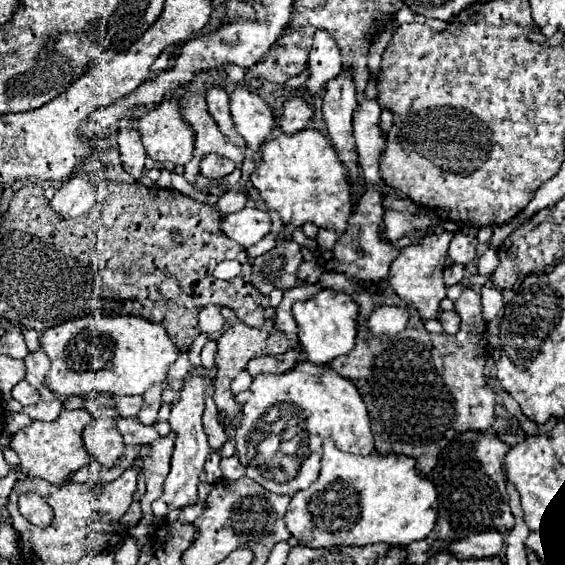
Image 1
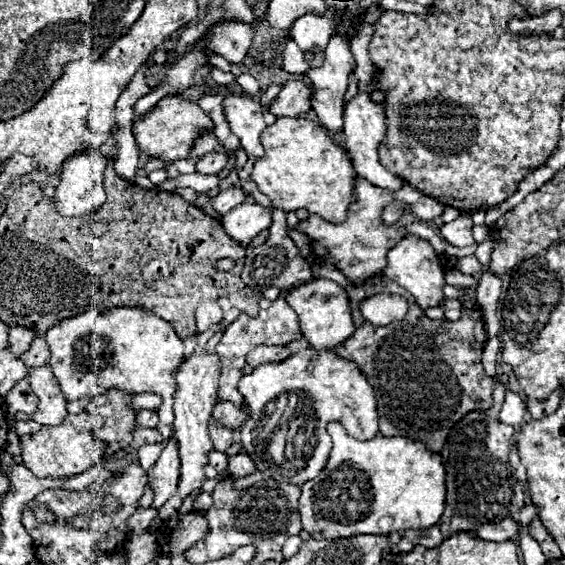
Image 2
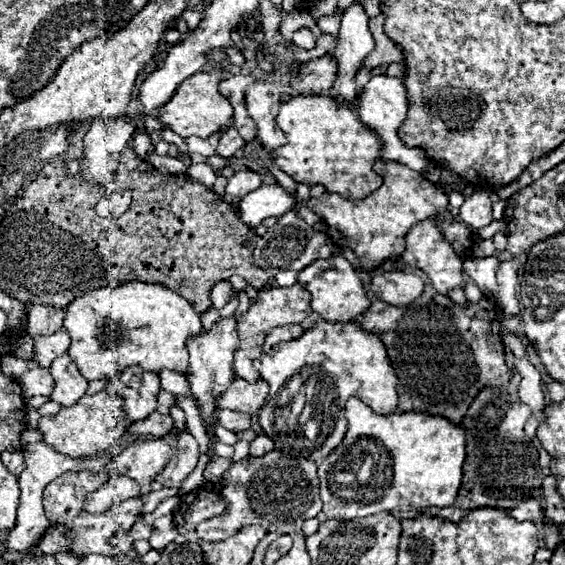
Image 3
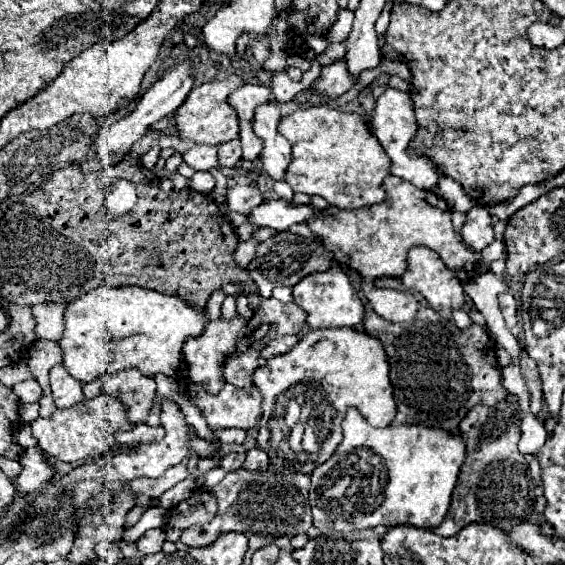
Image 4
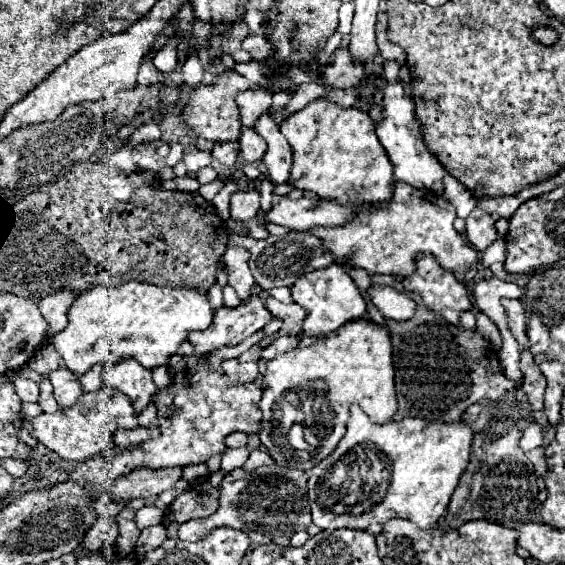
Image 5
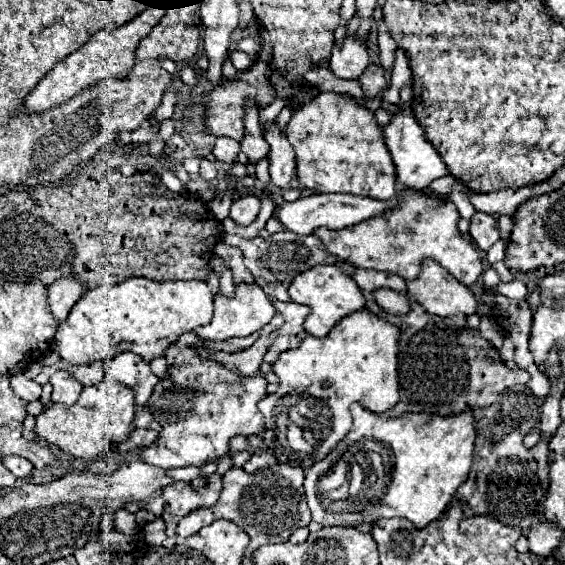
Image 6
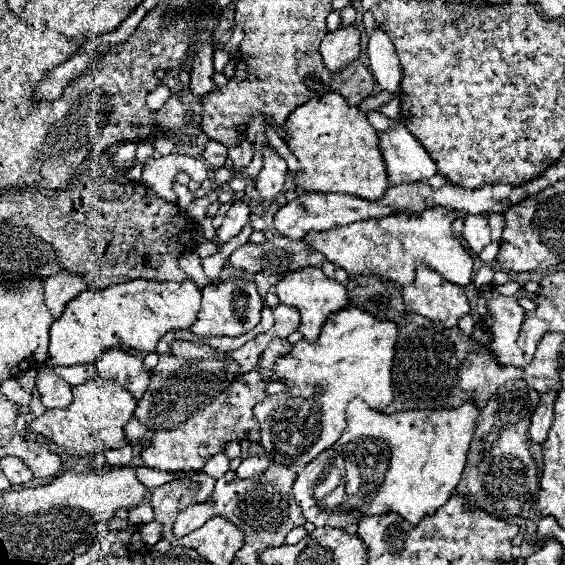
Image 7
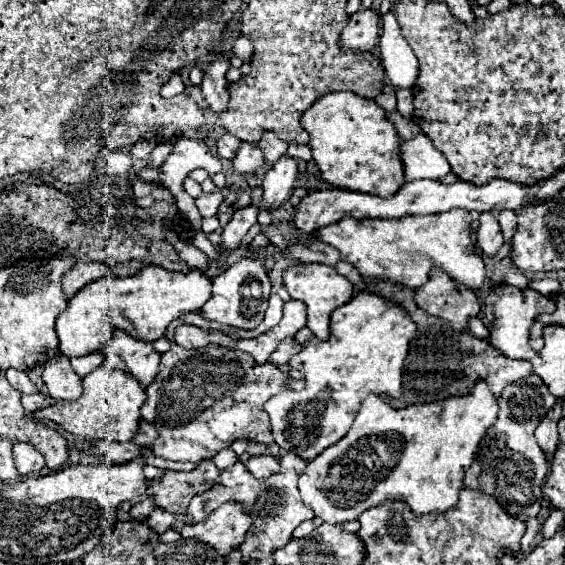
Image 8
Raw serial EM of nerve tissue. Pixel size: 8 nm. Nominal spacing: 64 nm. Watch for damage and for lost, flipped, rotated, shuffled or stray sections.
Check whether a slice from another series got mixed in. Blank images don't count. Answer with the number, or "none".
none

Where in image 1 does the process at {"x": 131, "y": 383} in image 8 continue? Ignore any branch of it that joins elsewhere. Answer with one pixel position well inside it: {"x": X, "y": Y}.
{"x": 55, "y": 451}

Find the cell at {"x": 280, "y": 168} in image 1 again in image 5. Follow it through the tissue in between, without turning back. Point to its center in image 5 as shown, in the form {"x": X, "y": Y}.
{"x": 336, "y": 154}

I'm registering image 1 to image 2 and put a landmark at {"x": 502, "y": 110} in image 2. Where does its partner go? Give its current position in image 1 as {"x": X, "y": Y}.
{"x": 513, "y": 127}

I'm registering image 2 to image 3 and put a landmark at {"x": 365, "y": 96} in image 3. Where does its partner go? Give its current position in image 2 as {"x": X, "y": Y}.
{"x": 350, "y": 116}

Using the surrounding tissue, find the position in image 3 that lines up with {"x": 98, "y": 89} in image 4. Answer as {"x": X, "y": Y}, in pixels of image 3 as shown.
{"x": 94, "y": 81}

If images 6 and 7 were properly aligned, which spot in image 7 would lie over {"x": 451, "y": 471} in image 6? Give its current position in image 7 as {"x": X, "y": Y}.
{"x": 444, "y": 472}

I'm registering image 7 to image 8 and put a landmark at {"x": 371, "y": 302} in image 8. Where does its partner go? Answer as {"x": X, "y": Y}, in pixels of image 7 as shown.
{"x": 361, "y": 304}

